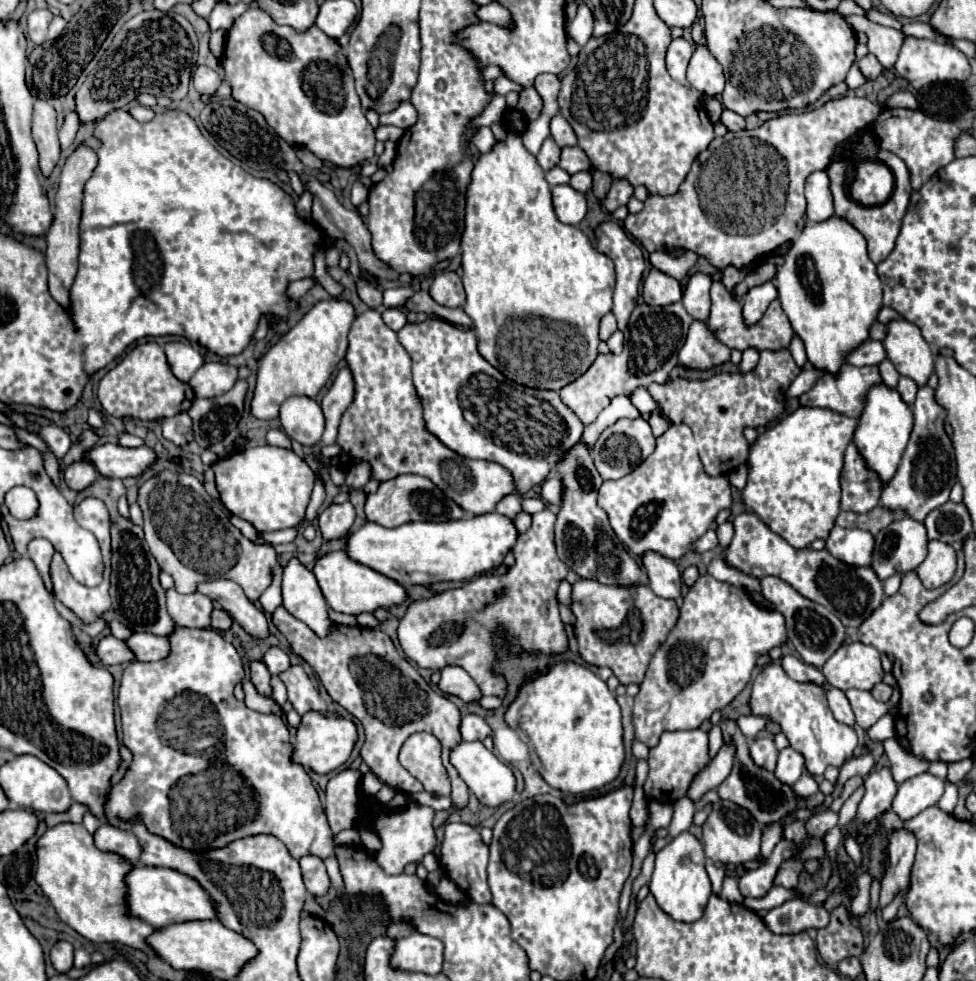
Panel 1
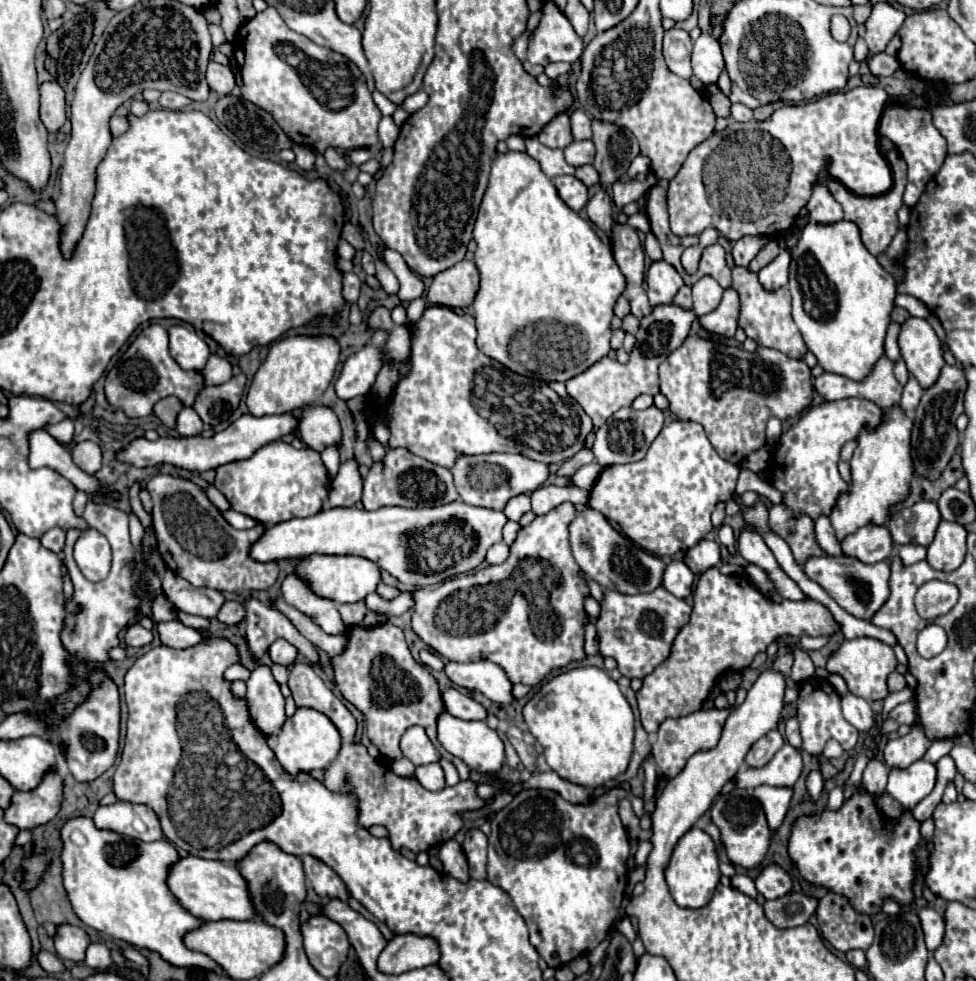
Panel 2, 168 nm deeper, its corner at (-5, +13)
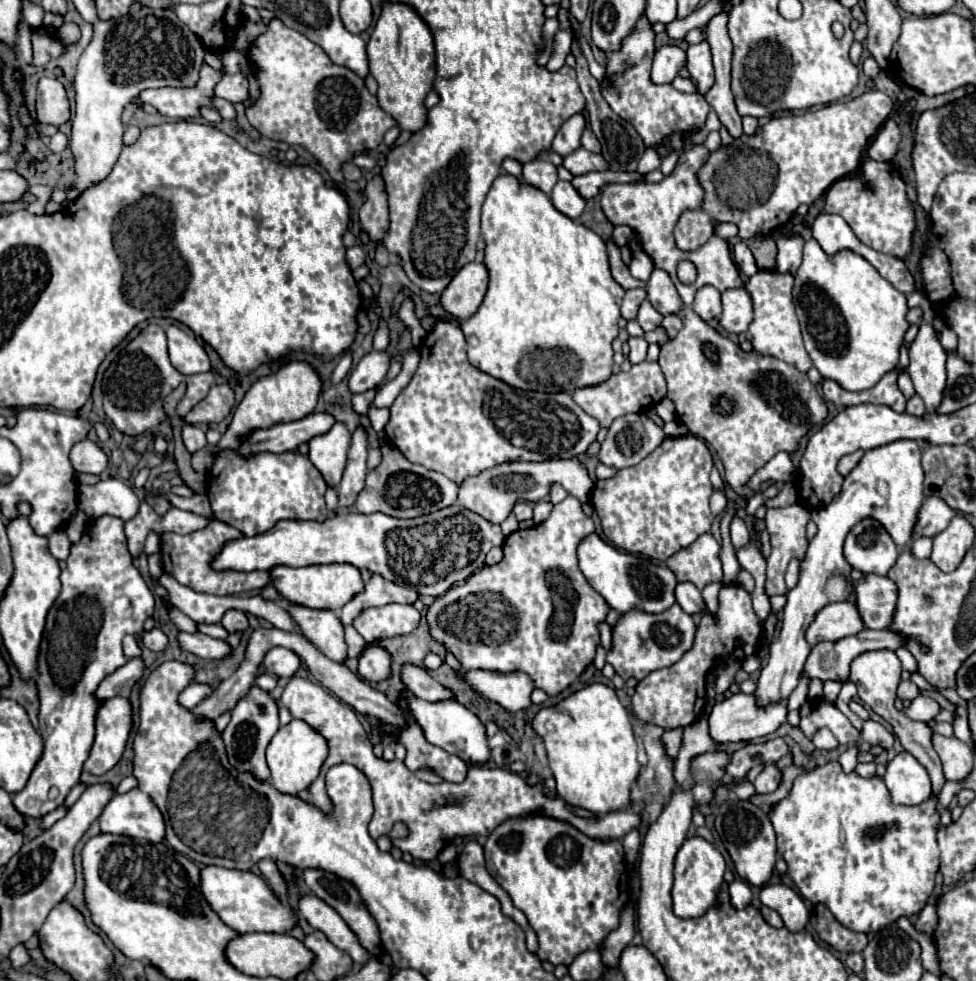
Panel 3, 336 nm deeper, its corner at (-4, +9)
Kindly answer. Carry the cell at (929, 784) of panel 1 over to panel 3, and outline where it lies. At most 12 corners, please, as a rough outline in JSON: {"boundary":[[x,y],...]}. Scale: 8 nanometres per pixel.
{"boundary":[[910,753],[886,767],[898,805],[920,805],[932,793],[930,777]]}

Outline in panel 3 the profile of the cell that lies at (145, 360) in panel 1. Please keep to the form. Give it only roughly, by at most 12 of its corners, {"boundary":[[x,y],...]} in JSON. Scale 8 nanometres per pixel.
{"boundary":[[148,325],[106,369],[104,413],[130,437],[168,419],[182,381],[184,417],[214,375],[182,375],[160,325]]}

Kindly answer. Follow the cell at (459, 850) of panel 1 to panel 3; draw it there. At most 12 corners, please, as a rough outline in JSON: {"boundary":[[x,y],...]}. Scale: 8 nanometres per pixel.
{"boundary":[[466,843],[458,857],[464,879],[500,901],[502,911],[526,931],[528,949],[538,951],[536,933],[526,915],[484,867],[484,851]]}

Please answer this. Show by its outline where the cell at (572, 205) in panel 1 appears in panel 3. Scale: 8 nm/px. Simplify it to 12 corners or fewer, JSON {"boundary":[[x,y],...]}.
{"boundary":[[568,181],[552,189],[552,205],[570,219],[584,211],[584,199]]}

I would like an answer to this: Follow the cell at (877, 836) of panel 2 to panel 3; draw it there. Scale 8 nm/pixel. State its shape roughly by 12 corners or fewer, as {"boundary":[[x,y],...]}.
{"boundary":[[838,761],[770,807],[810,903],[852,931],[934,891],[938,795]]}

